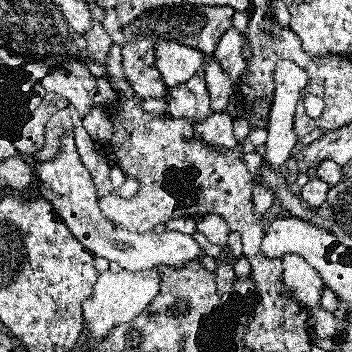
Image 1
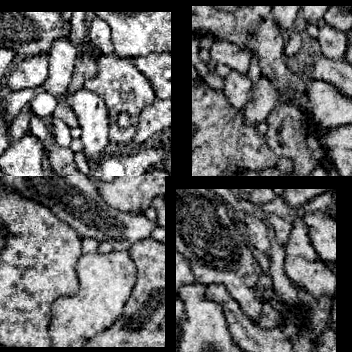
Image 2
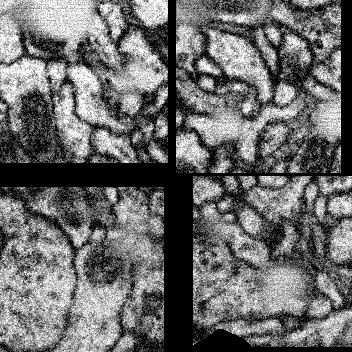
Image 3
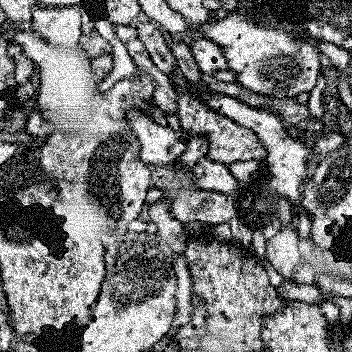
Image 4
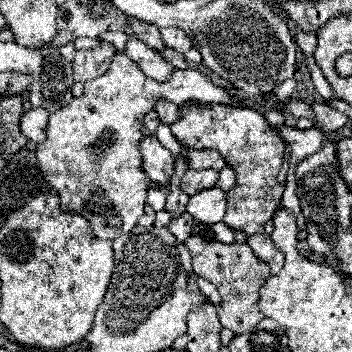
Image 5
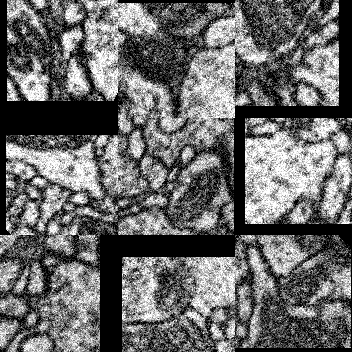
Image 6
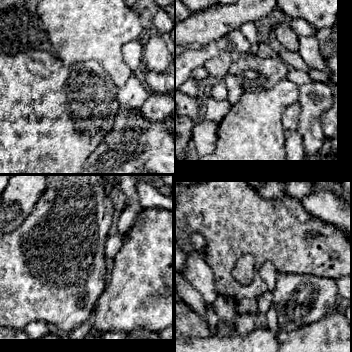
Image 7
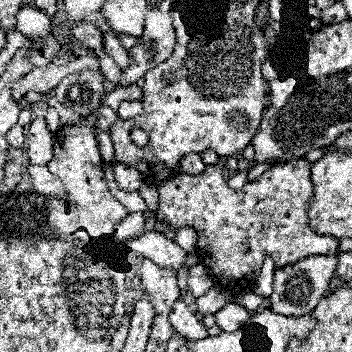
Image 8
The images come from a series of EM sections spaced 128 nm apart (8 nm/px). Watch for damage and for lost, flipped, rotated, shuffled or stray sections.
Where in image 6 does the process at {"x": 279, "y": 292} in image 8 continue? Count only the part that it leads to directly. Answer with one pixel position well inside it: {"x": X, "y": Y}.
{"x": 201, "y": 186}

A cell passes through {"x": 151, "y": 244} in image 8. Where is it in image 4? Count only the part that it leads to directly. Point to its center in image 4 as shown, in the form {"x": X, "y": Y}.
{"x": 163, "y": 145}

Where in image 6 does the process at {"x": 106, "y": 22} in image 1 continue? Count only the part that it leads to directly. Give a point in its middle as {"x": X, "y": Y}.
{"x": 336, "y": 191}

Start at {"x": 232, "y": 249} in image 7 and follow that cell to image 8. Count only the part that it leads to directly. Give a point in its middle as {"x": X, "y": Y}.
{"x": 271, "y": 213}

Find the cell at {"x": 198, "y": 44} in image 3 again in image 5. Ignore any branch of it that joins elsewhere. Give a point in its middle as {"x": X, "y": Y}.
{"x": 176, "y": 39}

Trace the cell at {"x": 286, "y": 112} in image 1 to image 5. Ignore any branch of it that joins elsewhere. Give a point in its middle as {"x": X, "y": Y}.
{"x": 240, "y": 37}

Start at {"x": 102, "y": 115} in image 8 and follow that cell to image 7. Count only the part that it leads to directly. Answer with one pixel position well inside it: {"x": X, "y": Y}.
{"x": 291, "y": 117}

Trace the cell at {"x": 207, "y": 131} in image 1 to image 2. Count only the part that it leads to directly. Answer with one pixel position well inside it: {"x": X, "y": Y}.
{"x": 23, "y": 162}

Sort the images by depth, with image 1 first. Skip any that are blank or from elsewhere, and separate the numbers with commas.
1, 2, 3, 4, 5, 6, 7, 8

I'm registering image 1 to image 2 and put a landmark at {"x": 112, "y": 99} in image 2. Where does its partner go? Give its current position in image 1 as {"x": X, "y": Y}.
{"x": 299, "y": 85}

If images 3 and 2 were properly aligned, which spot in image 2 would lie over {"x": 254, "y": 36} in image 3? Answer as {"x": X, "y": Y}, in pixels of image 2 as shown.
{"x": 86, "y": 70}

